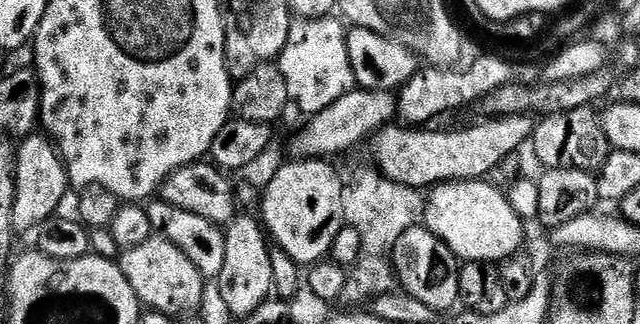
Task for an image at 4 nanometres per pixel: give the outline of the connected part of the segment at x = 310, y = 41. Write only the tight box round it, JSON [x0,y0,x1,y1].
[278,17,357,116]

